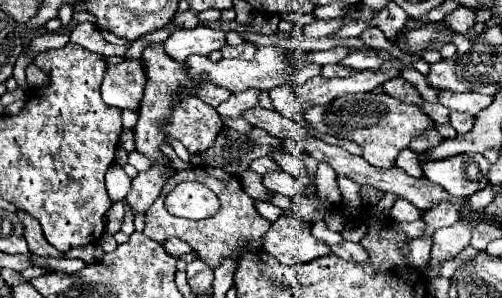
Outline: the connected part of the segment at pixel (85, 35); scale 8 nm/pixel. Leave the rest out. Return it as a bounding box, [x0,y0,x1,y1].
[71,23,127,57]

